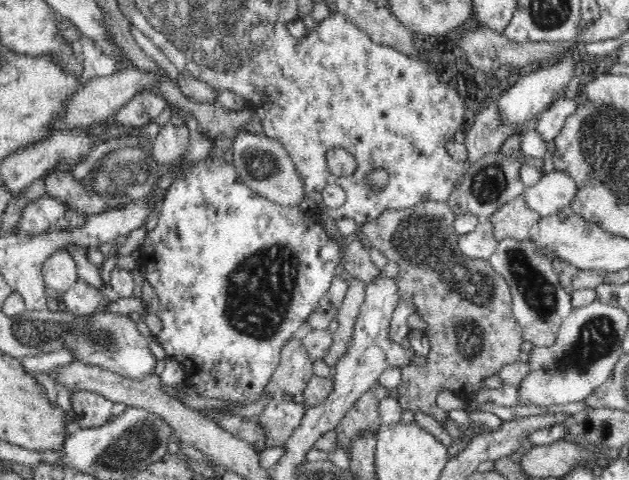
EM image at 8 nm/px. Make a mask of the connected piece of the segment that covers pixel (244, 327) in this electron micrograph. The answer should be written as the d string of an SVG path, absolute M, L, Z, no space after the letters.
M229 157L217 158L217 160L207 158L207 160L193 165L191 170L179 175L172 182L162 198L157 225L146 234L138 251L147 254L157 266L158 281L152 286L160 302L156 314L163 324L161 333L157 334L157 341L165 349L166 357L175 359L183 365L186 384L192 386L193 393L199 394L203 398L219 398L231 401L231 403L239 403L241 406L255 402L265 392L265 389L273 386L273 374L281 362L281 348L293 336L303 332L310 313L319 306L323 294L331 286L333 277L337 274L337 264L341 260L339 243L337 244L333 238L327 236L323 226L317 224L315 216L311 218L309 212L303 214L296 210L295 206L284 207L253 191L245 185Z

